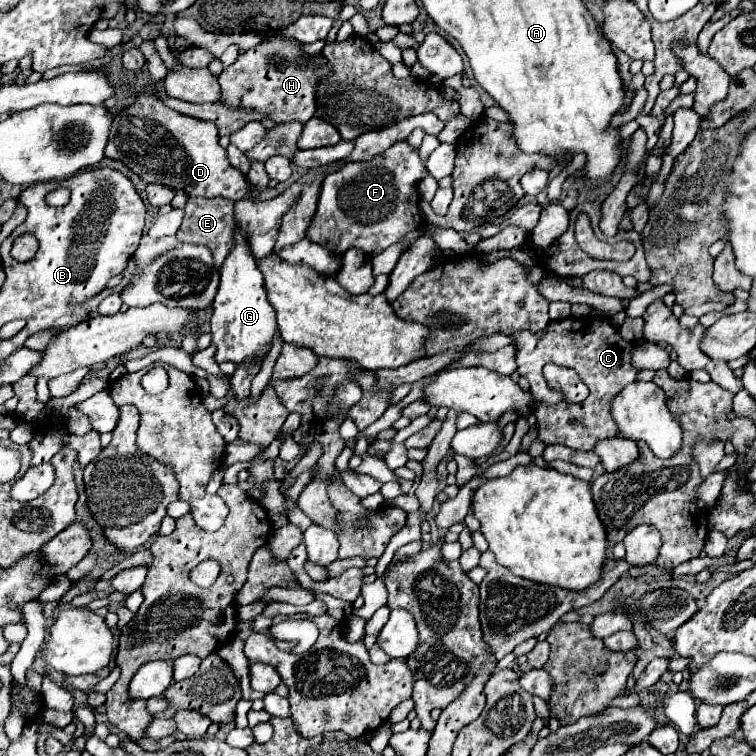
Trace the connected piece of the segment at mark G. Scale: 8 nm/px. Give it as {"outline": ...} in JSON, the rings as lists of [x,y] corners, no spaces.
{"outline":[[[235,224],[233,248],[229,250],[227,260],[221,266],[221,284],[213,300],[211,344],[217,348],[215,362],[221,364],[225,360],[231,360],[235,364],[243,364],[257,356],[267,356],[275,332],[277,332],[275,310],[267,300],[263,274],[259,272],[259,266],[247,242],[245,230],[239,224]]]}

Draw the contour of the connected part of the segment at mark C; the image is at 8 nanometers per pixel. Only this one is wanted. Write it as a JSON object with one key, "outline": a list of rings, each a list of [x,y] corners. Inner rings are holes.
{"outline":[[[583,316],[583,318],[564,318],[561,320],[553,320],[545,331],[531,333],[529,331],[516,331],[512,336],[516,342],[515,362],[517,362],[517,372],[523,374],[529,384],[531,384],[531,392],[537,394],[537,400],[541,402],[541,406],[535,410],[535,418],[537,418],[537,430],[539,430],[539,440],[543,444],[563,444],[569,446],[573,450],[593,450],[597,442],[605,440],[605,438],[615,438],[617,436],[617,424],[611,418],[609,412],[609,402],[615,396],[615,392],[623,390],[623,386],[627,386],[629,382],[635,382],[635,374],[637,370],[631,366],[631,342],[625,342],[619,336],[619,330],[615,328],[615,324],[605,318],[605,316]],[[547,362],[555,362],[559,366],[567,366],[577,370],[577,374],[581,376],[581,380],[589,386],[589,398],[583,400],[581,404],[567,404],[563,396],[549,388],[545,378],[543,378],[543,364]]]}

